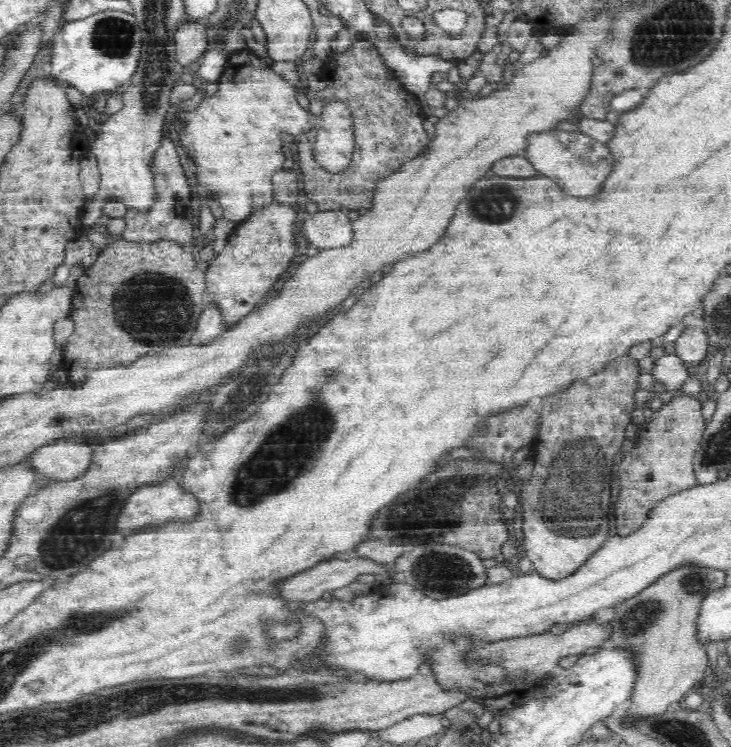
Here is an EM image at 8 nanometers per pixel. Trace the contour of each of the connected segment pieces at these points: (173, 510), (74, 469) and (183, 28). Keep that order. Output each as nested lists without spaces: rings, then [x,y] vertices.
[[[165,479],[160,483],[142,485],[135,489],[135,492],[127,497],[123,508],[119,510],[115,527],[120,534],[130,536],[131,533],[138,532],[140,528],[159,525],[168,520],[190,520],[194,512],[198,512],[198,500],[194,500],[194,496],[190,494],[184,494],[176,479]]]
[[[58,440],[36,449],[30,455],[30,462],[38,475],[57,481],[72,480],[92,466],[93,449],[87,443]]]
[[[184,21],[176,29],[175,59],[184,66],[199,60],[207,51],[212,41],[207,38],[206,24],[203,22]]]

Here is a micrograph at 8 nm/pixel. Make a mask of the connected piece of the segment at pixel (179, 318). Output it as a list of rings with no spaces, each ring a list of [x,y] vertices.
[[[106,233],[105,236],[108,245],[99,250],[96,262],[78,278],[68,314],[74,320],[74,332],[65,344],[62,367],[67,372],[68,383],[72,385],[86,381],[91,371],[102,366],[126,366],[146,354],[158,354],[174,346],[188,346],[198,318],[207,308],[204,306],[204,278],[196,274],[200,272],[194,262],[196,258],[184,250],[185,245],[174,241],[130,243],[123,234]]]

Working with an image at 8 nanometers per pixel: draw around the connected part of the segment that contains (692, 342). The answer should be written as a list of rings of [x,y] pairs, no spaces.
[[[686,326],[675,341],[675,353],[686,366],[703,365],[709,356],[709,340],[704,330]]]

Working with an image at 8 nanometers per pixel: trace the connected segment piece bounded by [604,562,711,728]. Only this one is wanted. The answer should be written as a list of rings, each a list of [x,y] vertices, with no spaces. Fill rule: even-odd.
[[[696,562],[678,565],[614,608],[614,618],[609,621],[613,634],[604,647],[636,649],[636,656],[640,657],[630,707],[620,719],[622,726],[634,728],[642,719],[665,715],[672,702],[696,691],[700,680],[706,676],[707,651],[695,638],[694,624],[703,597],[711,591],[708,571],[708,567]]]

